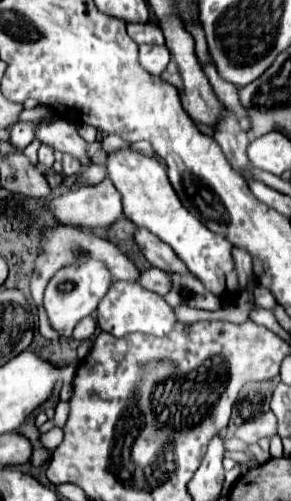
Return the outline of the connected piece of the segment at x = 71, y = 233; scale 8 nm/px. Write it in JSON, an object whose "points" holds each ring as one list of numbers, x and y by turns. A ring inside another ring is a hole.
{"points":[[59,225,55,229,45,229,45,237,41,239,41,255,37,257,35,273,33,273,33,279,31,279,31,295,33,295,33,301,37,305,43,303,43,291,45,291,49,279,61,267,65,267,69,263,85,263,89,259,101,259,109,267,109,271,113,271,113,277,117,277,117,279,137,279,139,277,139,271,135,269,135,265,113,243,109,243,107,239,97,237,97,235,89,233,89,231,81,231,77,227]]}

